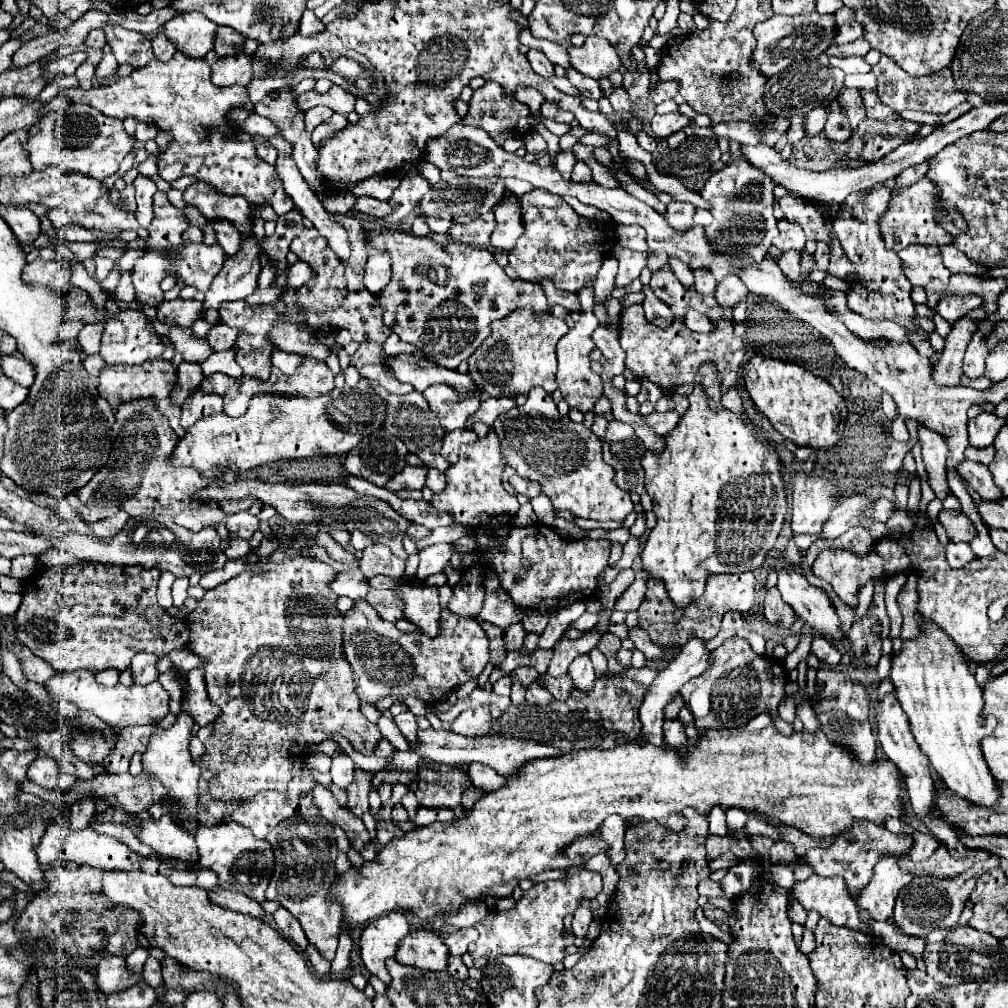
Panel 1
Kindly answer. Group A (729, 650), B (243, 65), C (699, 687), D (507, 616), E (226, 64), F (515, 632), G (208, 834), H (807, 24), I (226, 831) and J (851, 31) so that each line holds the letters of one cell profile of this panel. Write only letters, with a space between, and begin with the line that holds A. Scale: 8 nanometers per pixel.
A C
B E
D
F
G I
H
J

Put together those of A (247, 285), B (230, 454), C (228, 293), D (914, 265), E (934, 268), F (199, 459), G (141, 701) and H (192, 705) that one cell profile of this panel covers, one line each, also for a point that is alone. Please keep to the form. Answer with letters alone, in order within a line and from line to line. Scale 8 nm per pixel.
A C
B F
D E
G
H

